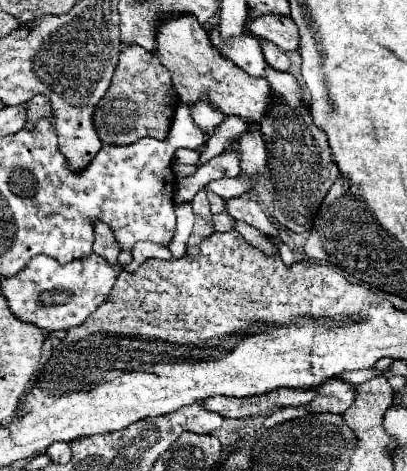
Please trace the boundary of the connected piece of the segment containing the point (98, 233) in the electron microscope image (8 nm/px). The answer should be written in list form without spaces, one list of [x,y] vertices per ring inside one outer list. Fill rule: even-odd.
[[[96,223],[94,227],[94,253],[104,257],[110,265],[116,265],[118,259],[118,243],[114,243],[114,235],[110,231],[110,227],[106,227],[104,223]]]

